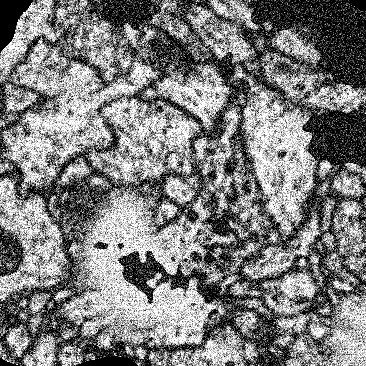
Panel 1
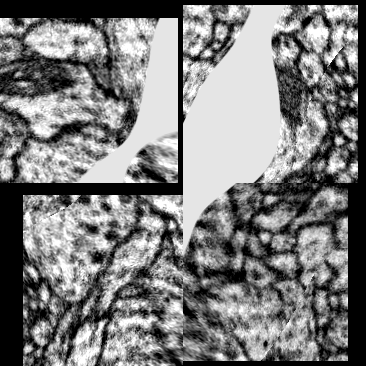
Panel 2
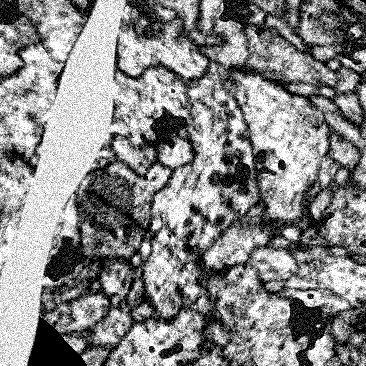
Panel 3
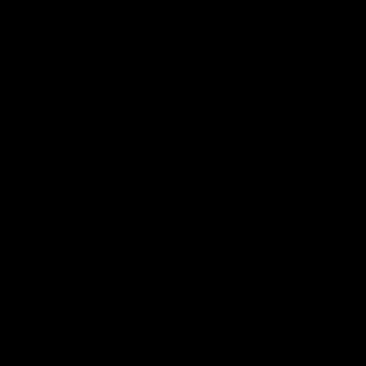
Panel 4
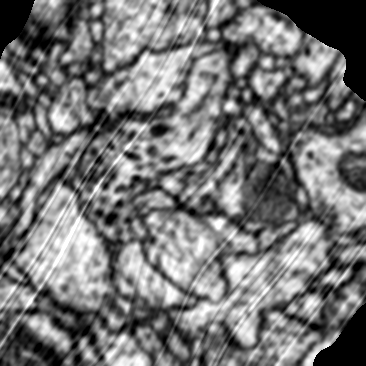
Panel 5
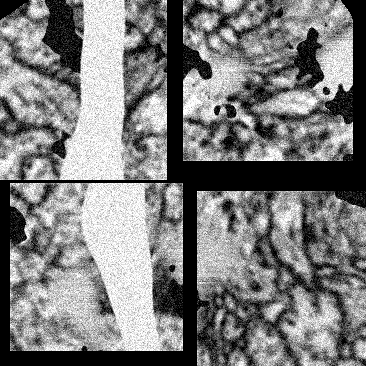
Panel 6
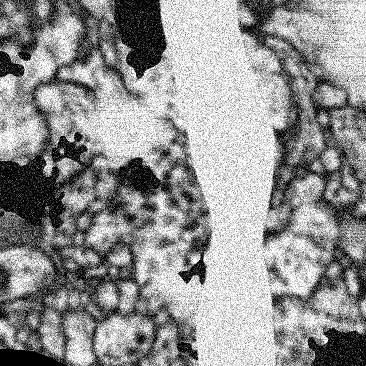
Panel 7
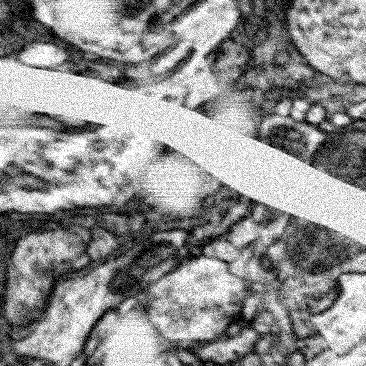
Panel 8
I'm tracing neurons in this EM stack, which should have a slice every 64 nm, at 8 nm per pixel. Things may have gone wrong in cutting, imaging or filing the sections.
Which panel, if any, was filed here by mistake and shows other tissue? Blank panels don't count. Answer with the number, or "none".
8

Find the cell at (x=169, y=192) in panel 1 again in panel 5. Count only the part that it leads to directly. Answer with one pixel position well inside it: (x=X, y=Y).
(x=156, y=197)

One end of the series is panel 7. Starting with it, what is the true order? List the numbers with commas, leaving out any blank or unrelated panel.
7, 5, 1, 3, 6, 2

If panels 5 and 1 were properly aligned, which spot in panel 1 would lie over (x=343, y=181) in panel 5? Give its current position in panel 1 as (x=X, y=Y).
(x=14, y=240)

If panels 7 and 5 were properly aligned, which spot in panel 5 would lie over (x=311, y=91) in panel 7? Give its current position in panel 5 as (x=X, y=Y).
(x=4, y=223)

